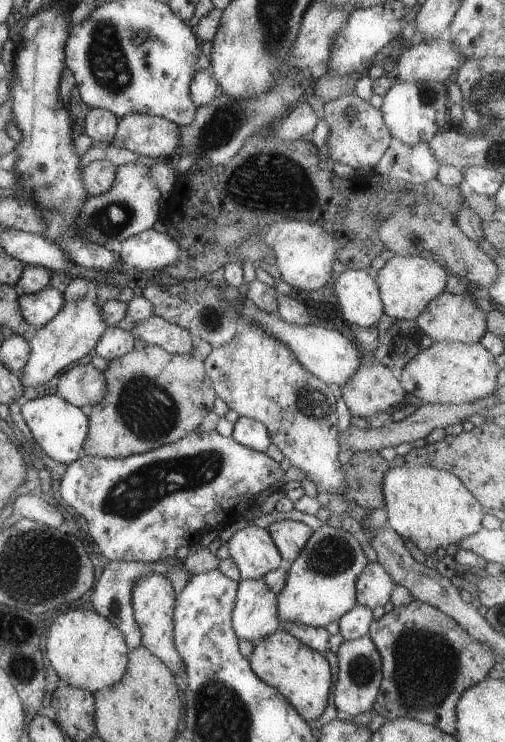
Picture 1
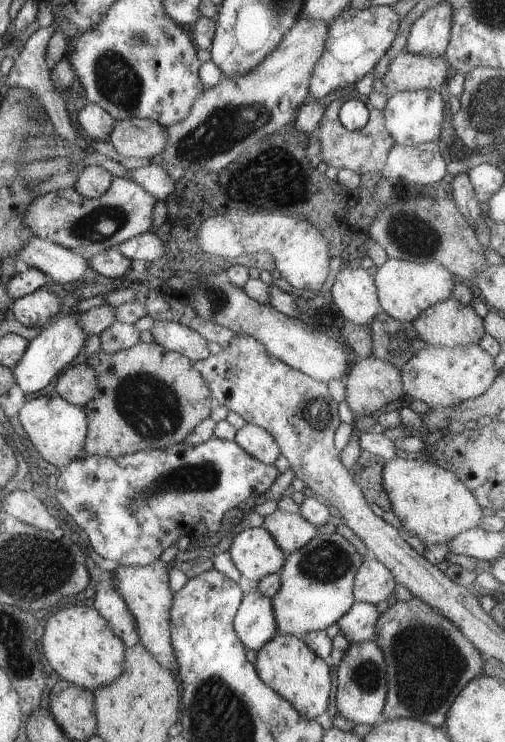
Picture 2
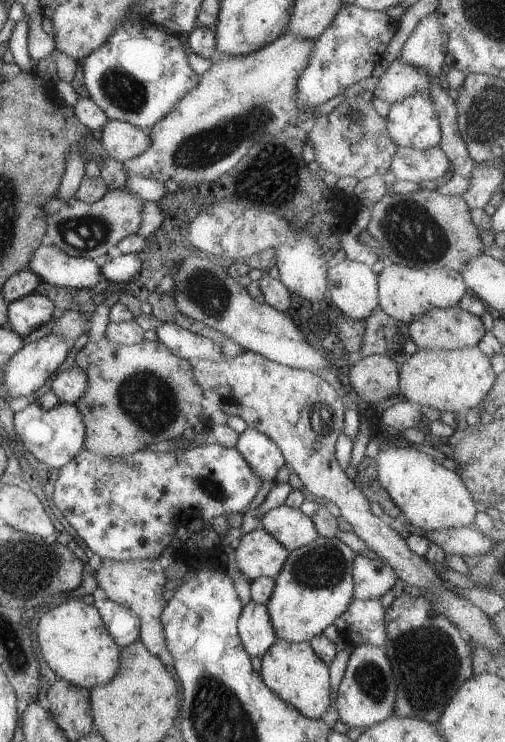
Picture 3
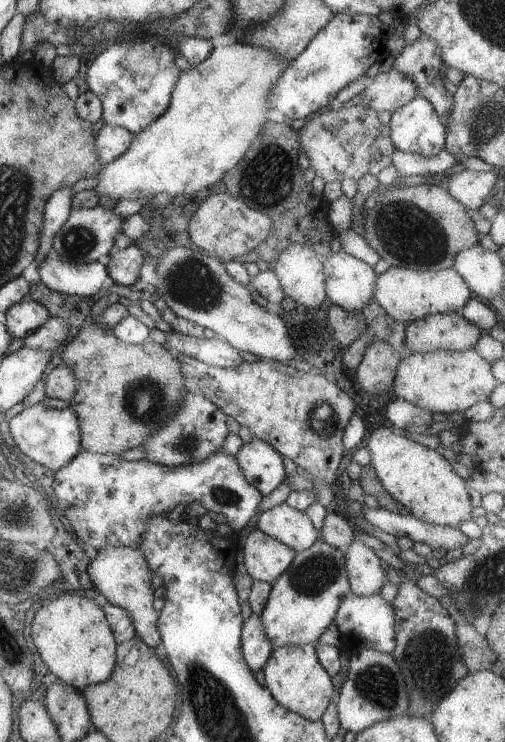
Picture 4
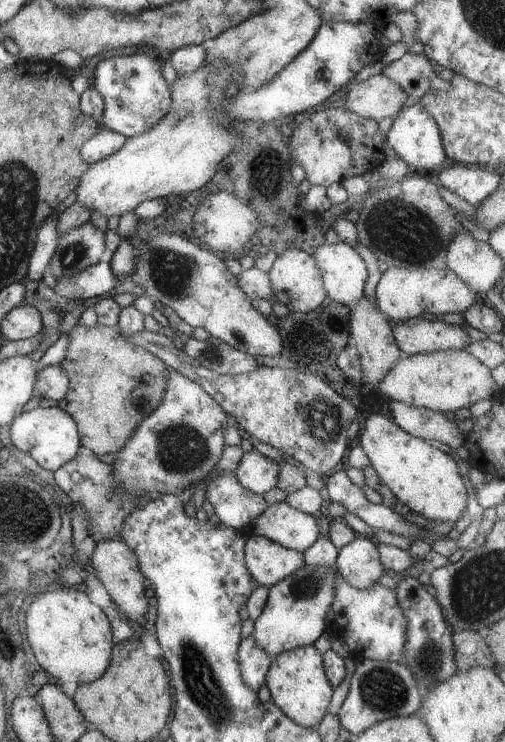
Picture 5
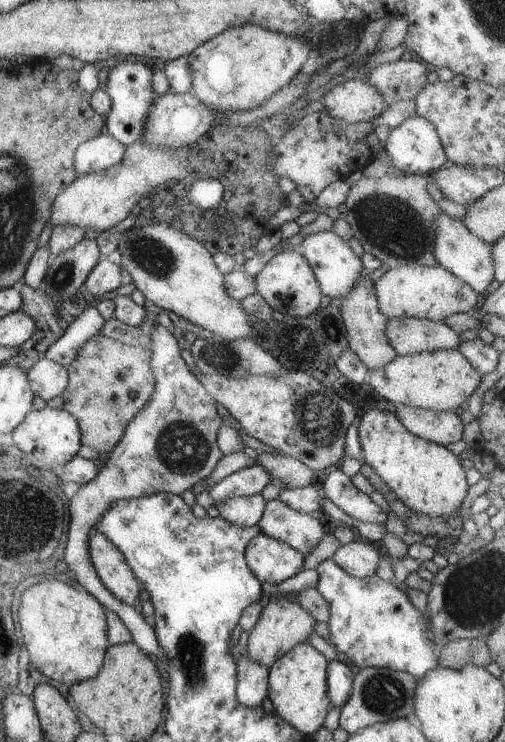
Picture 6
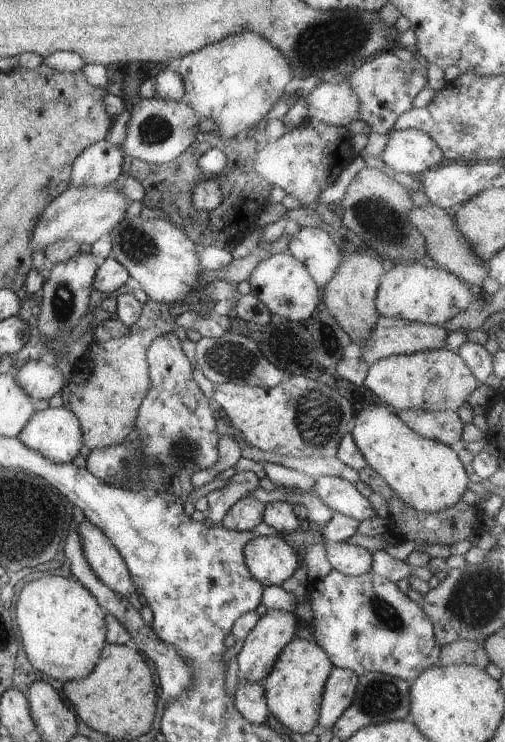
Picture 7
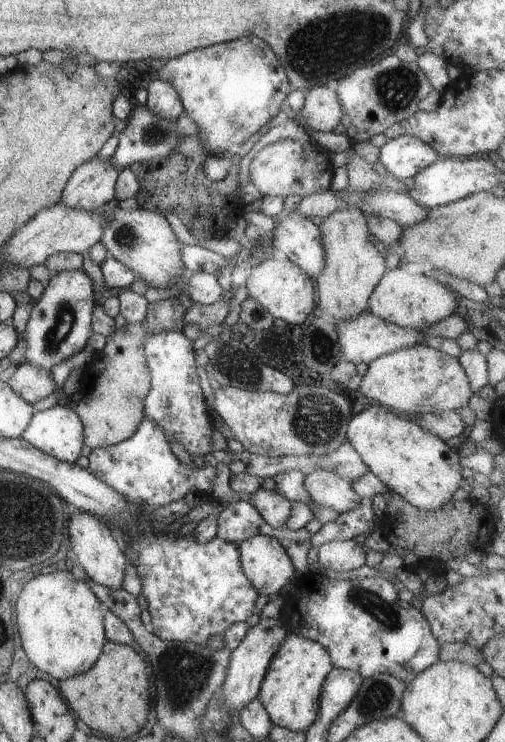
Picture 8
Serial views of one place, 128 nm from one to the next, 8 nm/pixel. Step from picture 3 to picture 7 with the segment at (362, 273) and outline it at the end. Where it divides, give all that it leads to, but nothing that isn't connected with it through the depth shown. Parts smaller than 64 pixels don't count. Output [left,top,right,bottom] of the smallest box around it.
[287,224,343,290]

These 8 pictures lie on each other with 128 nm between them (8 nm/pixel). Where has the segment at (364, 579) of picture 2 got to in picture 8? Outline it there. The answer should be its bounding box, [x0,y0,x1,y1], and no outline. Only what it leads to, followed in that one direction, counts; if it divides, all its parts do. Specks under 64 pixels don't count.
[318,539,367,572]

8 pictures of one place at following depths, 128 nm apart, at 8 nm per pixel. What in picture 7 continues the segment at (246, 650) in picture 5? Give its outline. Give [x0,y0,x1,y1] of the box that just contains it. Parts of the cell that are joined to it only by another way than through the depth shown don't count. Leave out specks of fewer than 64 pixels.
[233,681,270,724]

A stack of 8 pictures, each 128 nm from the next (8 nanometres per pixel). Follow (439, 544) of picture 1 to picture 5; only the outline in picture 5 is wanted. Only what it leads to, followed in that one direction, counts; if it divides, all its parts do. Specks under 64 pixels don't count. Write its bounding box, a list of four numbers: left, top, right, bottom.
[359,416,468,525]

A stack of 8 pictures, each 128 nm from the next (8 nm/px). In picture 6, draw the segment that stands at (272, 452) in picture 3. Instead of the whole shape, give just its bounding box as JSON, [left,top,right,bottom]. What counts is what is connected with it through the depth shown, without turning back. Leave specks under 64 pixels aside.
[209,462,272,504]

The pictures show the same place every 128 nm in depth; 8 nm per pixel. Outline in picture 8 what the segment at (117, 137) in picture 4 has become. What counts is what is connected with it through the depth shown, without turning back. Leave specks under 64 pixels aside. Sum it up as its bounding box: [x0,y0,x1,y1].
[61,157,120,210]

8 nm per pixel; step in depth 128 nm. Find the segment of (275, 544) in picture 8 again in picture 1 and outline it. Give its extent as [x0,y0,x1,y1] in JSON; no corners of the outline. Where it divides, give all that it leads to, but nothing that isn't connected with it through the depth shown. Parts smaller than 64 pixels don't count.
[225,525,282,579]

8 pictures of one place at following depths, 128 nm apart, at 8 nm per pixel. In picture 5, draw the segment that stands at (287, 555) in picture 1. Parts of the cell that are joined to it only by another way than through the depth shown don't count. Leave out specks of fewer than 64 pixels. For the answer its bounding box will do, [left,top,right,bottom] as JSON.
[251,502,320,552]

